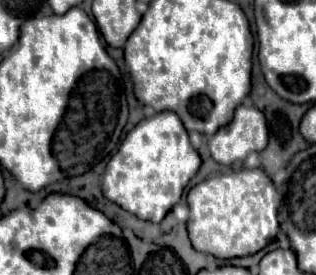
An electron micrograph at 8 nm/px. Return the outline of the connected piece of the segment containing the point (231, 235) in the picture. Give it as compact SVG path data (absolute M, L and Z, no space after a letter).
M261 168L203 180L189 190L187 204L191 210L187 232L193 248L217 258L251 256L263 250L279 230L279 194Z

